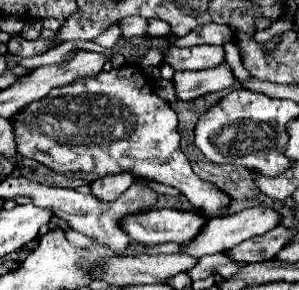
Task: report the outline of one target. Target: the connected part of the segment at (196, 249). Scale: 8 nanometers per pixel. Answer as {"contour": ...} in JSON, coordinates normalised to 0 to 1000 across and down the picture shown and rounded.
{"contour":[[[833,717],[779,745],[706,752],[686,766],[672,800],[639,828],[605,841],[605,862],[645,890],[686,876],[732,876],[766,862],[846,814],[873,814],[933,772],[933,745],[906,717]]]}

